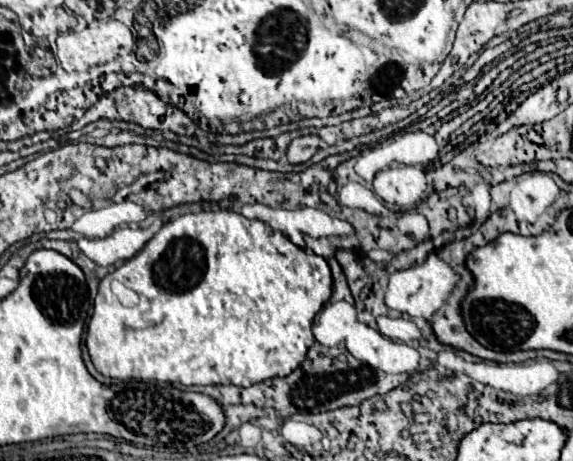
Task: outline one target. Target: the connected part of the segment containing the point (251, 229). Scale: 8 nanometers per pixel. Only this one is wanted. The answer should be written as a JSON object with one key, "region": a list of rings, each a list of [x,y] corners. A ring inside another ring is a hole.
{"region":[[[202,211],[196,215],[180,215],[172,221],[168,221],[148,243],[146,247],[132,259],[124,261],[116,271],[108,273],[98,287],[98,295],[94,299],[94,315],[88,325],[86,333],[86,347],[92,357],[92,363],[104,377],[112,379],[138,379],[142,382],[168,382],[182,383],[182,385],[238,385],[238,387],[250,387],[254,383],[260,383],[264,379],[272,377],[286,377],[290,375],[304,359],[314,343],[312,335],[312,321],[316,313],[322,309],[322,305],[330,299],[332,293],[332,275],[330,267],[324,261],[324,257],[318,257],[314,253],[308,253],[300,247],[296,247],[286,235],[280,231],[274,231],[262,221],[246,219],[244,215],[236,211]],[[112,281],[126,281],[130,289],[134,289],[140,295],[140,303],[136,307],[124,307],[118,297],[110,291]]]}

